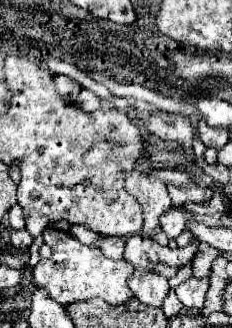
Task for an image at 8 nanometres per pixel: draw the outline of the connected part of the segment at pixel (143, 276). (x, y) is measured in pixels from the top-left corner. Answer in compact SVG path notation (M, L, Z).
M134 271L134 275L128 279L128 285L134 293L136 299L140 299L144 305L152 305L152 307L162 307L162 301L166 297L166 293L170 291L168 281L152 271Z

